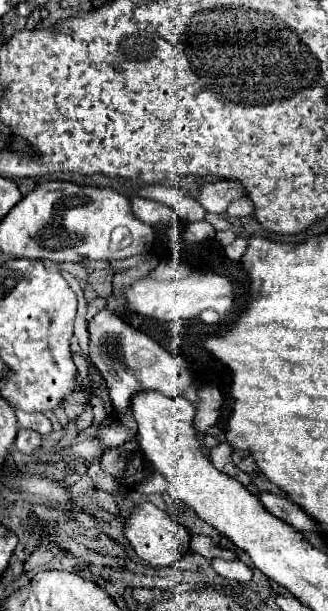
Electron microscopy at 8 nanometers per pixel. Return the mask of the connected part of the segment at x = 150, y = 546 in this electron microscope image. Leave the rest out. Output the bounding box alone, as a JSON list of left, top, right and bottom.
[125,503,189,567]

